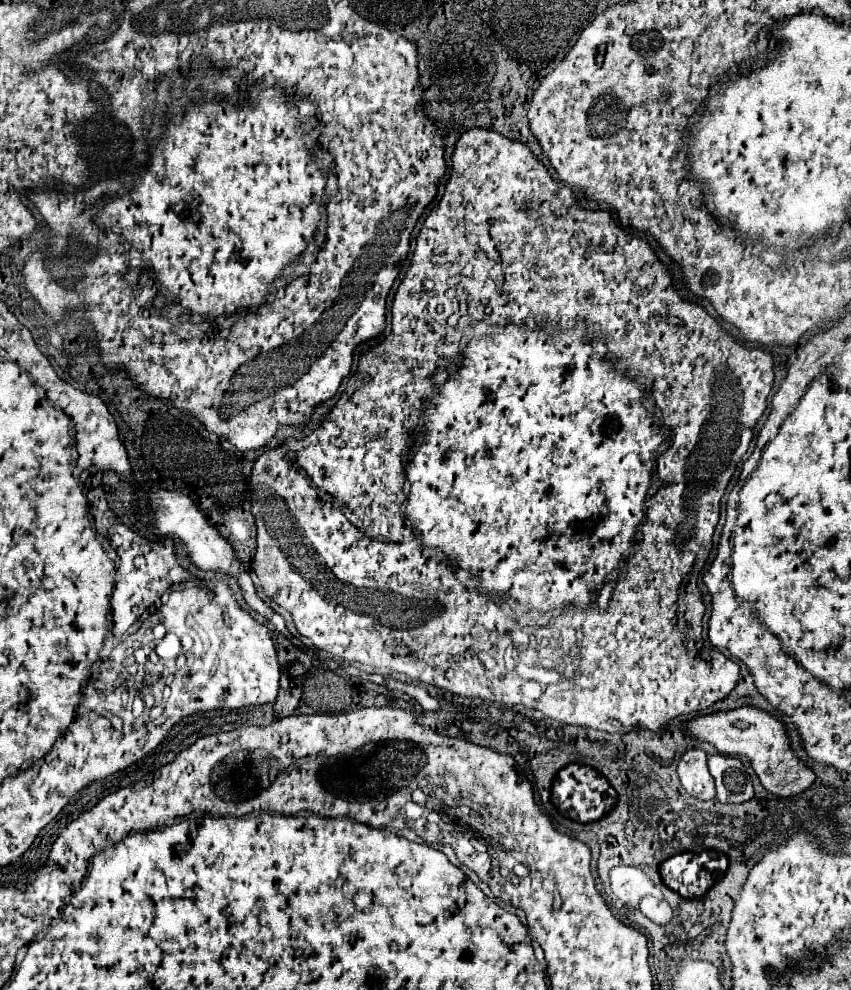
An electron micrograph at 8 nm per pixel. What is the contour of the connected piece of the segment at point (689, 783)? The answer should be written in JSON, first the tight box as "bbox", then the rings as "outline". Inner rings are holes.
{"bbox":[677,750,715,800],"outline":[[[703,750],[685,752],[677,766],[677,774],[691,796],[699,800],[711,800],[715,796],[713,776],[707,770],[707,754]]]}

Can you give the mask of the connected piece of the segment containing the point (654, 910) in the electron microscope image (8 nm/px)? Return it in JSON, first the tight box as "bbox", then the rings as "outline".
{"bbox":[639,896,673,926],"outline":[[[645,896],[645,898],[641,898],[641,902],[639,902],[639,910],[641,910],[651,922],[655,922],[655,924],[659,924],[659,926],[669,924],[671,918],[673,918],[673,910],[671,910],[671,906],[669,906],[665,900],[655,900],[653,896]]]}

